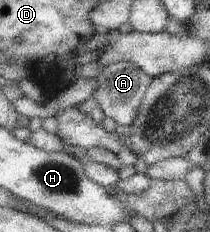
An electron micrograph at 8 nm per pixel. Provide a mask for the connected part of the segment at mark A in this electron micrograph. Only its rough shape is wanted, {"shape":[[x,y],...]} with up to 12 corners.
{"shape":[[134,63],[103,67],[93,96],[132,126],[153,77]]}

